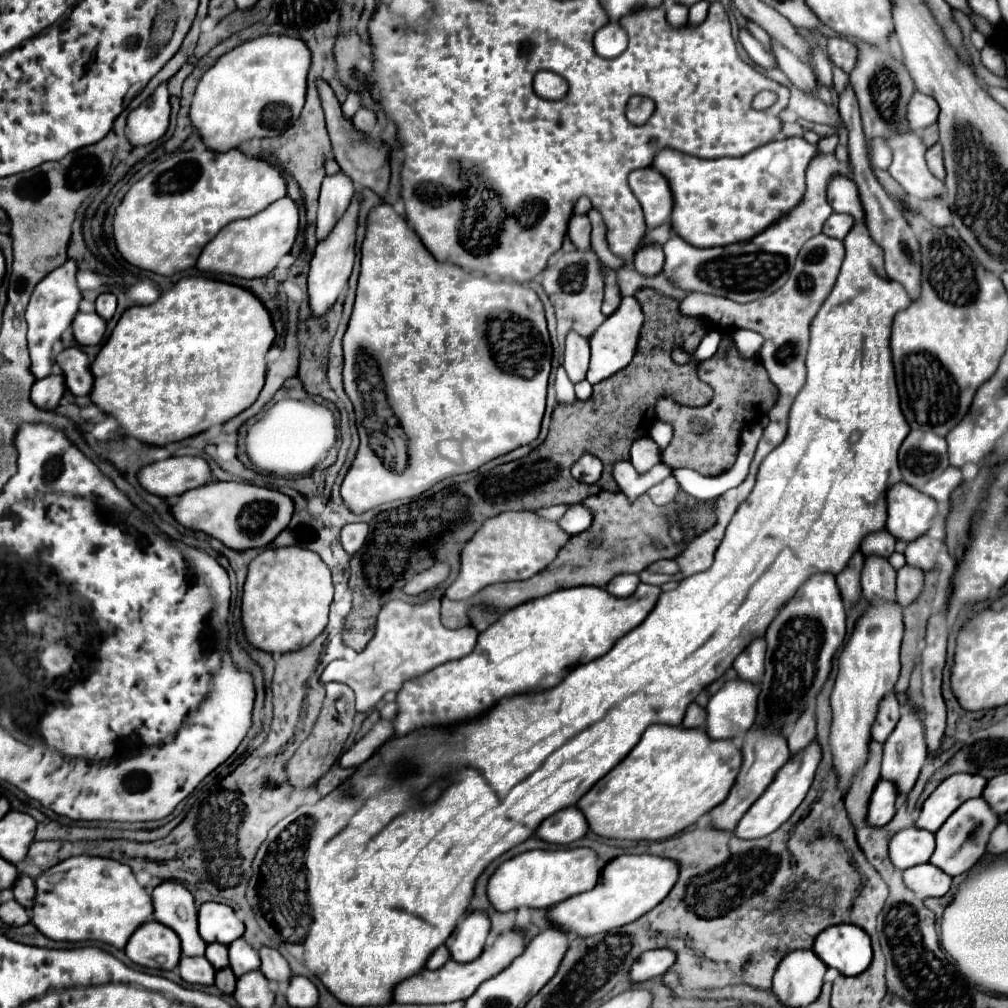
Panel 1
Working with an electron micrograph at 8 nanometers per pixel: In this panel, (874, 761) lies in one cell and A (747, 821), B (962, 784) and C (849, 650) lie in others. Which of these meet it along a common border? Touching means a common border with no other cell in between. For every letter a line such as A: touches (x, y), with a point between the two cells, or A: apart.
A: apart
B: apart
C: touches (861, 768)

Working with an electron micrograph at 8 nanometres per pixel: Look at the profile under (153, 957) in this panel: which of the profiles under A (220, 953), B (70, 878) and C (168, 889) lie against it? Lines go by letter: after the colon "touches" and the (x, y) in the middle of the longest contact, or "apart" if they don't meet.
A: apart
B: touches (134, 931)
C: touches (168, 926)

